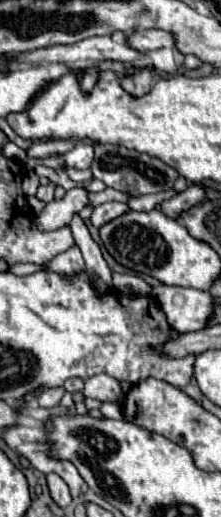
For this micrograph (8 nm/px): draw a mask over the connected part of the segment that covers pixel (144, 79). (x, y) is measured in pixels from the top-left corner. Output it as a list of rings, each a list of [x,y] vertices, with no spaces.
[[[146,67],[146,69],[142,69],[140,73],[136,73],[134,77],[126,77],[126,79],[120,79],[120,85],[122,85],[122,89],[128,93],[128,95],[132,95],[132,97],[142,97],[144,93],[150,93],[150,89],[152,89],[152,85],[154,85],[154,79],[156,75]]]

